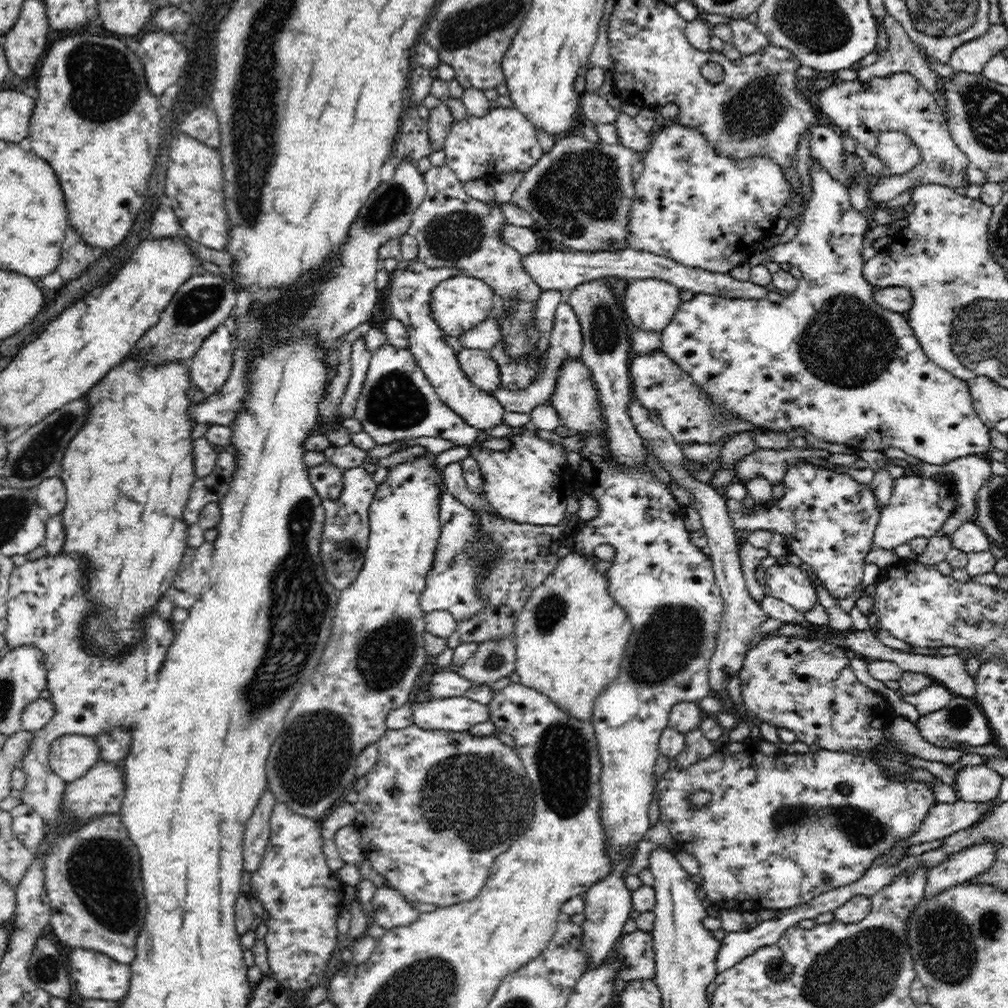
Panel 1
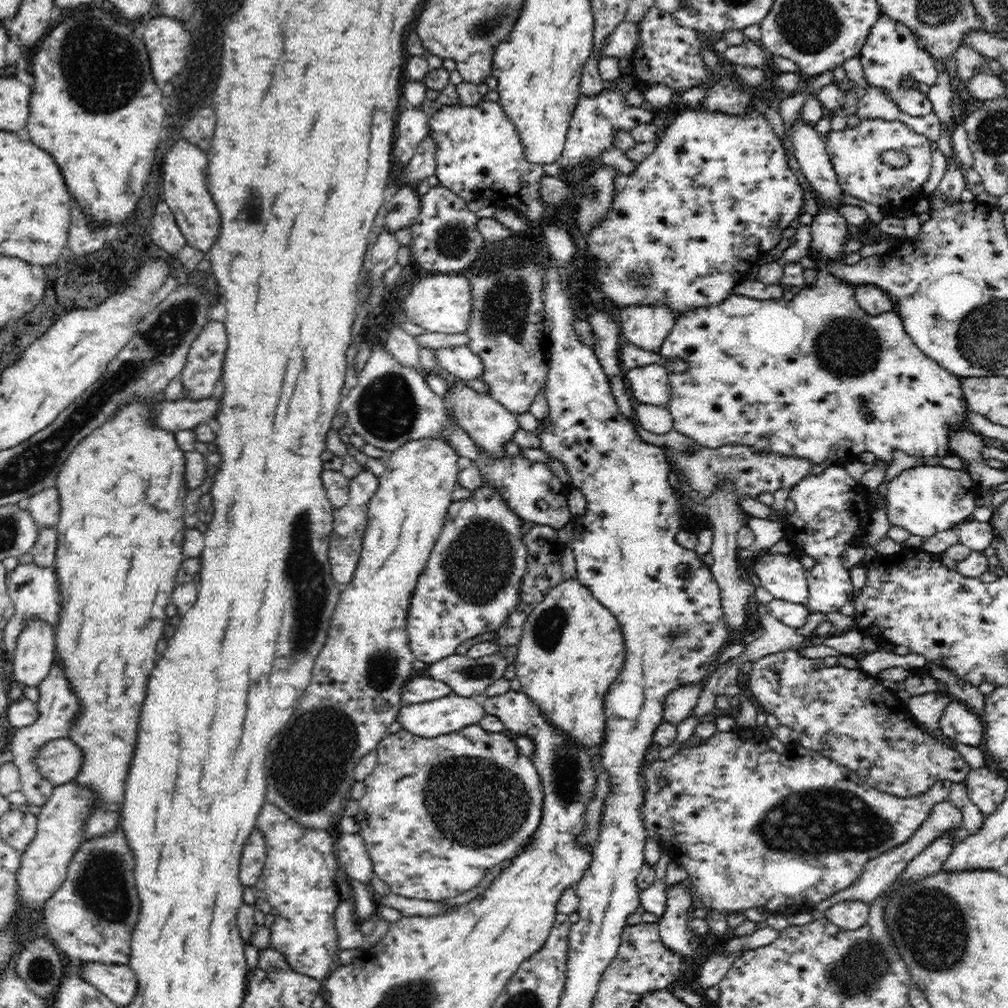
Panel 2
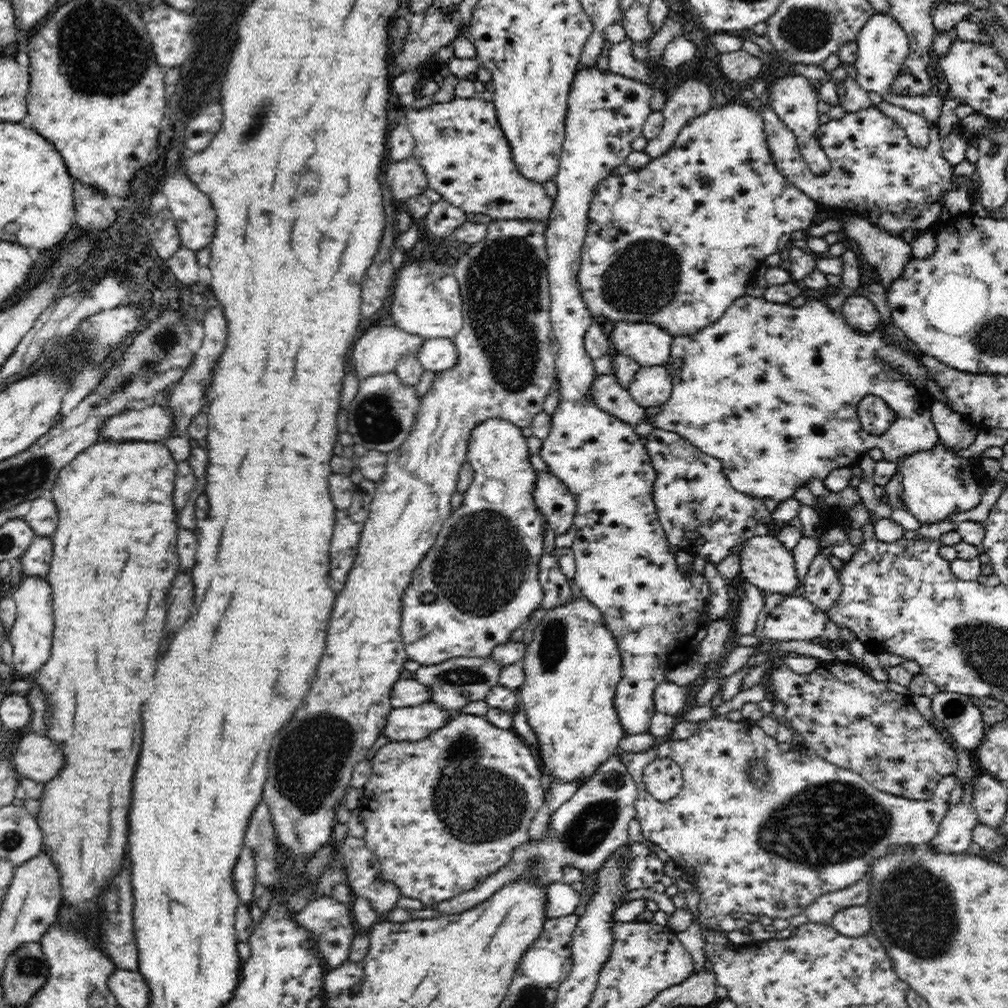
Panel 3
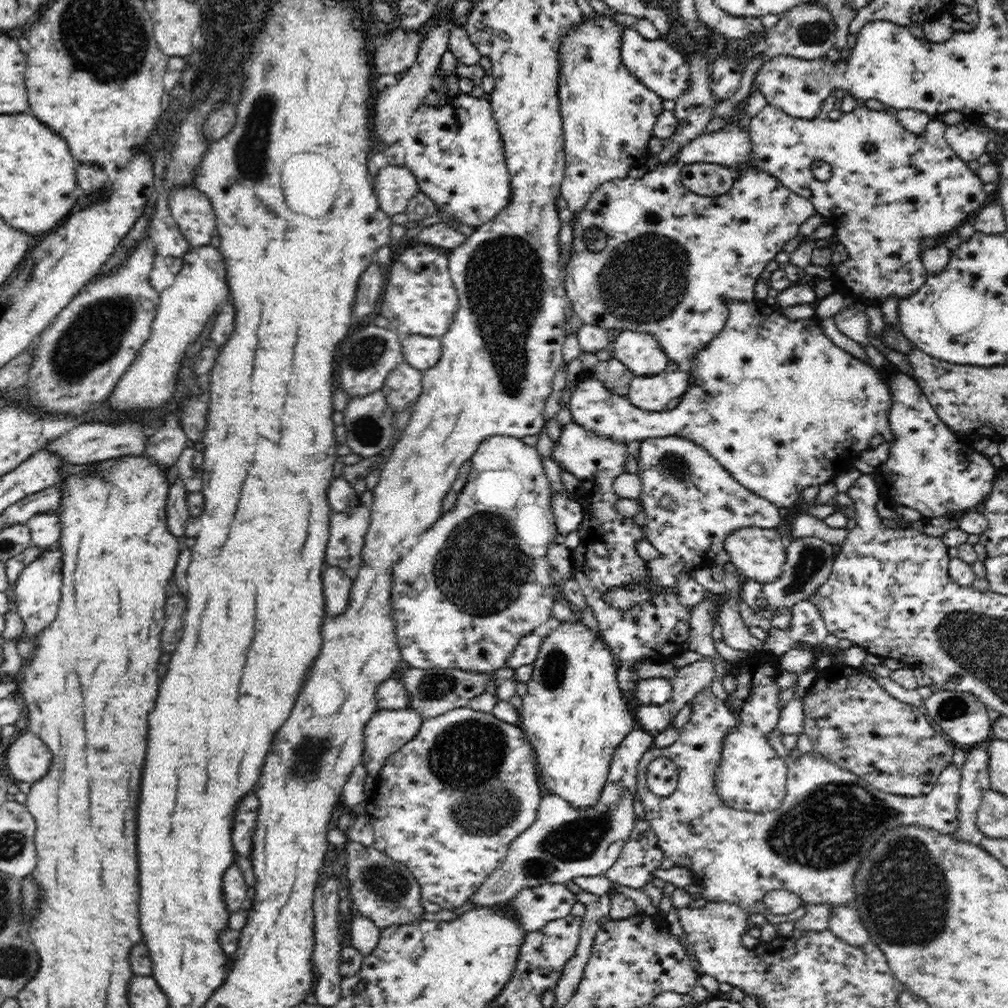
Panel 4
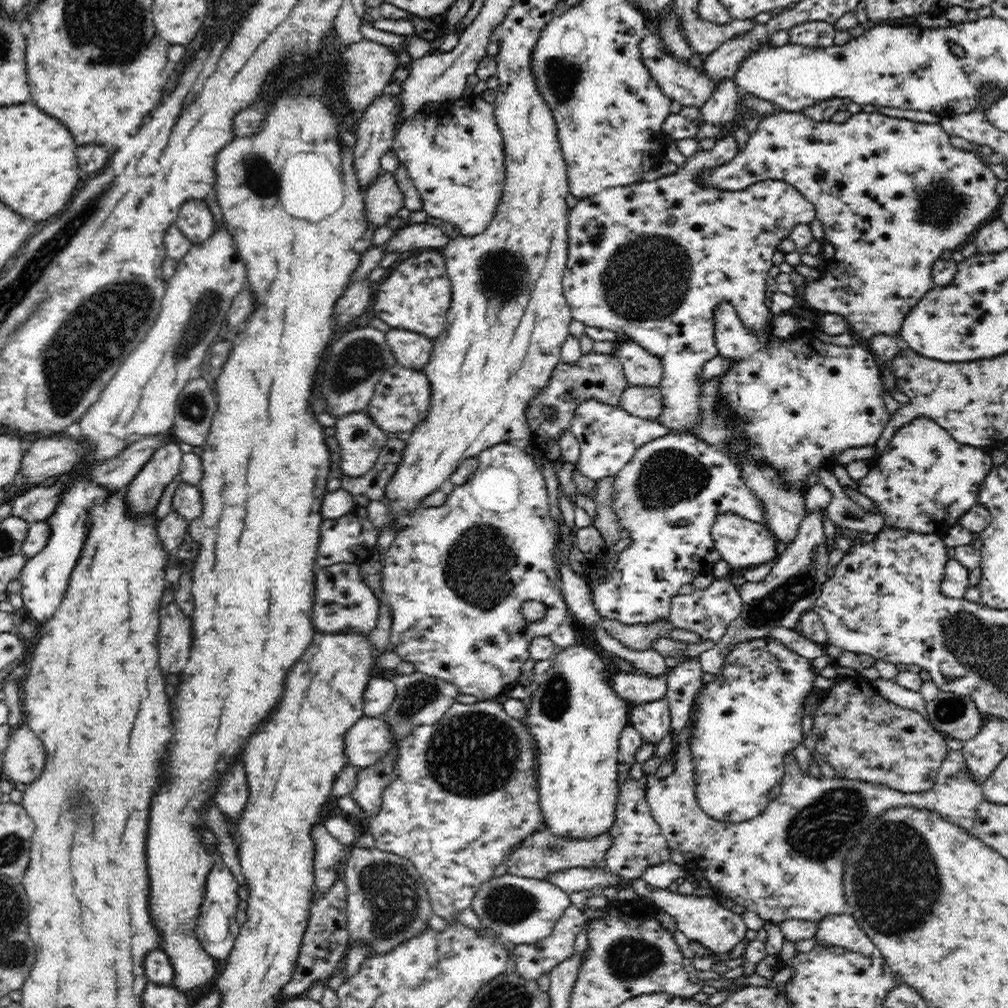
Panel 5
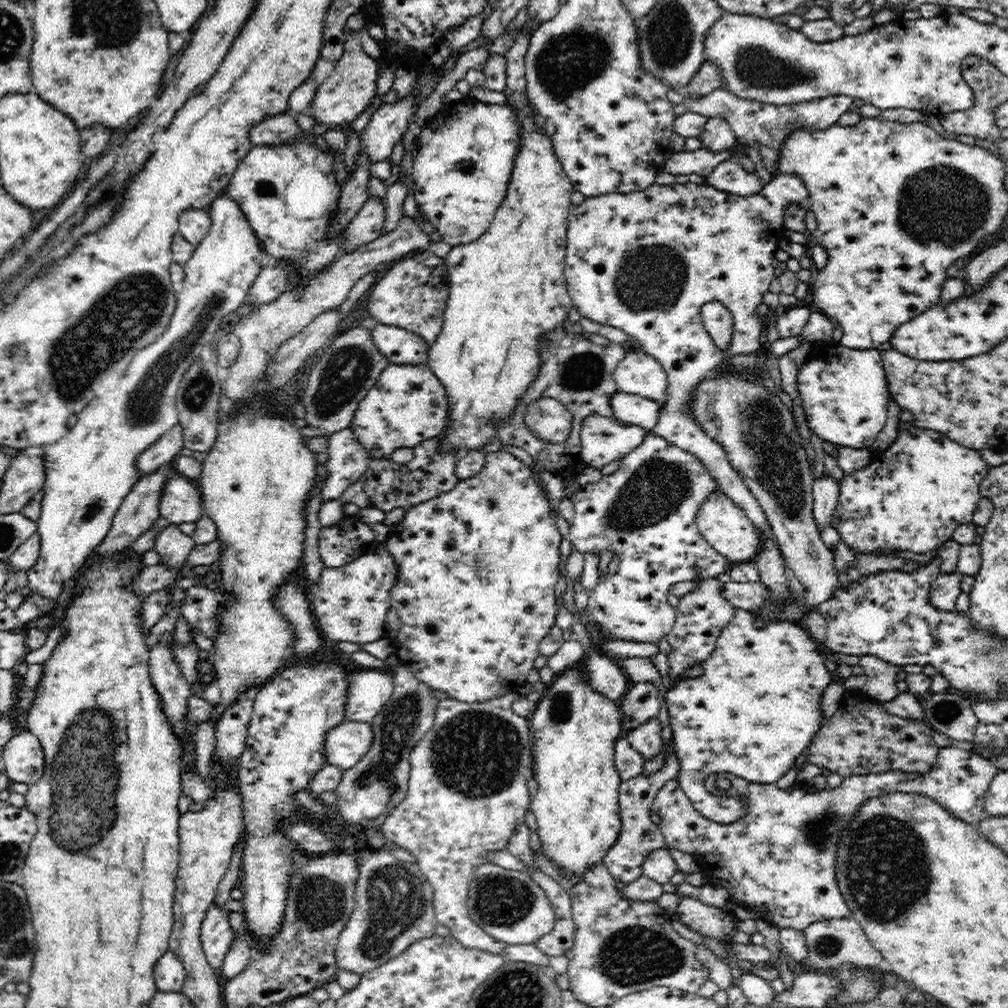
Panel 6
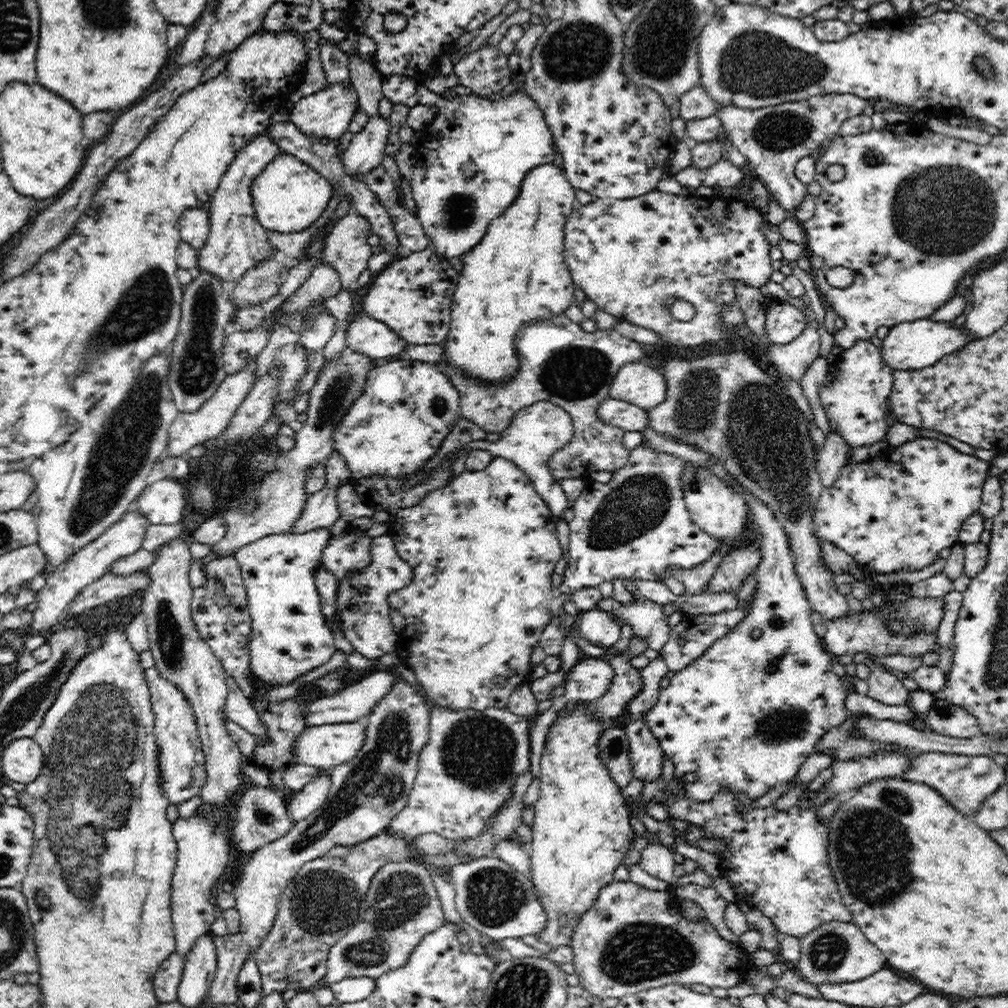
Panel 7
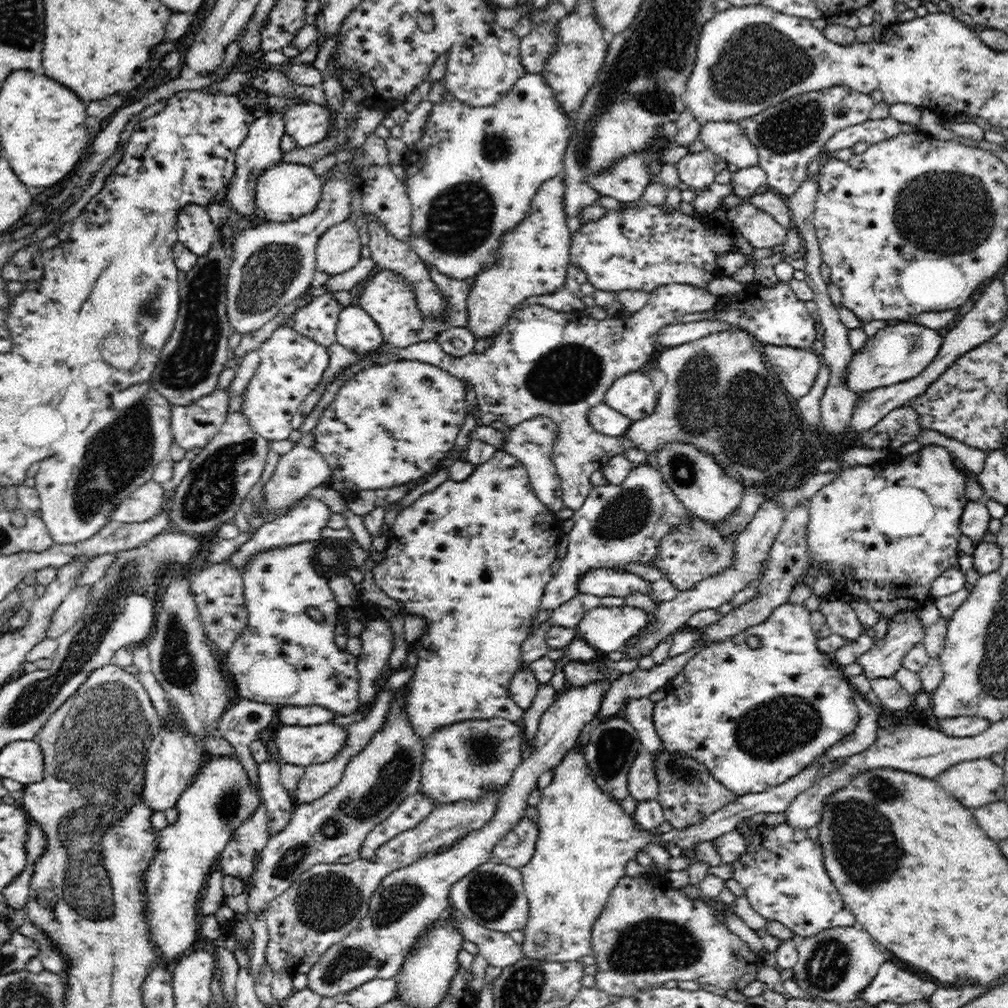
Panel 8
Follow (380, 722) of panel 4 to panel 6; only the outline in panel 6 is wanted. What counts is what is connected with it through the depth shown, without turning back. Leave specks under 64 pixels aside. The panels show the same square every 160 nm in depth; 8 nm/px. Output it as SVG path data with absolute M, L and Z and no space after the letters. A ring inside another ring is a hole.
M344 721L332 726L322 740L327 765L342 770L355 766L372 744L372 729L367 722Z

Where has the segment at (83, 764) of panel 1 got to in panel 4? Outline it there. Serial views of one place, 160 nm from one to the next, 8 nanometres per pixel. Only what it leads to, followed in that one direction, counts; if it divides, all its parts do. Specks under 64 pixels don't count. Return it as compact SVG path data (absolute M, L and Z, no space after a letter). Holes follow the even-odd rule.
M33 732L21 734L6 750L8 773L21 782L32 784L48 773L51 752Z

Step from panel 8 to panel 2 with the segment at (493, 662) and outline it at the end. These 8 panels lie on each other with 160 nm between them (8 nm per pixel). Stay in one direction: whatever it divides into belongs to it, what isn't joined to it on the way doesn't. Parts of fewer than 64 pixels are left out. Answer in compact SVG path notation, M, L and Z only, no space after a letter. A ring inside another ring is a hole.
M454 386L445 396L445 402L453 408L455 416L458 418L459 428L464 429L468 433L468 438L472 439L472 443L478 447L478 451L482 453L482 457L490 459L503 459L506 455L506 445L513 441L514 434L520 429L517 416L504 408L494 398L478 393L468 386ZM482 474L482 484L472 491L472 496L453 501L428 562L418 576L408 606L405 632L409 637L410 651L416 660L427 665L457 654L459 646L469 640L498 632L519 605L519 588L527 573L529 553L523 539L527 533L523 527L525 520L508 506L507 500L498 492Z

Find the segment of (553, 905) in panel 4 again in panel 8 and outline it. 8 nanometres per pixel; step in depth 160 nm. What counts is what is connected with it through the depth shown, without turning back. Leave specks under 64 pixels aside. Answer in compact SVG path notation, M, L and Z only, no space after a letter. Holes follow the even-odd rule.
M491 861L477 866L451 886L449 901L451 909L490 930L508 933L522 930L528 922L530 906L525 895L521 869L510 866Z

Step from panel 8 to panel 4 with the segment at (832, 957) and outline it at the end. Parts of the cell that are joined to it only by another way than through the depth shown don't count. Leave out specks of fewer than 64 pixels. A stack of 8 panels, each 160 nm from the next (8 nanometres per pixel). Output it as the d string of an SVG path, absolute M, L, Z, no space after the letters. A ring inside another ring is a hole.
M850 905L832 909L828 918L828 929L835 937L850 946L861 947L870 943L870 935L862 924L858 911Z

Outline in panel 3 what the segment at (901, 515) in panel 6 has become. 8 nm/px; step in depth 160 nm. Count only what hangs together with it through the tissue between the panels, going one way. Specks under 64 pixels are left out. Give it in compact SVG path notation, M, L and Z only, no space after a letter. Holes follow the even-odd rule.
M865 396L859 402L857 409L864 430L874 435L880 436L892 423L896 422L896 412L878 396ZM938 438L938 442L928 450L916 450L896 460L896 475L900 476L904 492L902 500L918 520L924 524L932 524L948 518L950 514L968 512L976 508L985 492L980 483L984 472L977 458L958 456L952 446L948 446Z

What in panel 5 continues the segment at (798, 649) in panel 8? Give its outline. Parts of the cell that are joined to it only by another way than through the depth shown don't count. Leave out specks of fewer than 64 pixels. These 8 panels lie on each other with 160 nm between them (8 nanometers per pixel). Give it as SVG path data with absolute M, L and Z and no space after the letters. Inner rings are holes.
M725 137L720 139L710 152L697 151L692 158L686 159L684 168L679 168L674 176L662 176L656 182L642 181L640 184L632 184L632 186L602 190L591 197L579 199L578 204L571 208L569 212L569 247L568 260L563 275L563 292L569 304L571 315L574 320L579 320L585 325L605 328L617 334L626 335L627 338L638 343L644 350L660 359L663 366L663 377L658 387L663 405L660 416L656 420L660 422L661 426L668 427L670 433L676 433L677 435L692 435L695 428L702 424L703 410L700 403L700 387L704 380L701 380L701 376L704 365L719 355L714 344L714 317L712 317L714 306L720 302L730 303L736 309L740 321L750 333L761 335L767 332L774 315L771 309L764 305L766 284L770 279L768 270L774 266L772 256L774 256L776 250L779 250L778 244L792 232L792 228L800 224L810 224L816 219L816 210L812 203L800 191L796 190L796 187L786 182L768 180L746 188L746 190L724 191L716 187L710 187L702 179L704 174L708 174L708 172L712 172L712 170L716 170L716 168L720 168L720 166L724 166L724 164L733 160L738 152L738 144L736 144L734 137ZM769 635L760 639L737 643L734 645L734 649L725 655L724 665L718 673L714 674L716 678L713 682L704 684L701 687L699 694L695 697L693 705L690 708L690 738L688 738L688 749L690 749L693 766L695 767L693 772L694 785L696 785L696 798L704 813L716 821L739 823L754 818L754 816L764 810L766 804L770 802L770 799L776 792L780 778L784 776L786 757L788 754L792 754L795 748L802 745L805 739L805 734L802 731L802 719L806 714L805 705L808 702L808 696L812 696L817 691L815 682L818 675L819 672L812 667L812 660L807 660L799 656L794 650L790 650L786 645L771 638Z

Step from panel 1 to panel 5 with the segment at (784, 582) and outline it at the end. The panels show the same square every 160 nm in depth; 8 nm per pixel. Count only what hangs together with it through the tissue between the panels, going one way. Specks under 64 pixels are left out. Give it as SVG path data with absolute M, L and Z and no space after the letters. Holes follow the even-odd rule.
M718 512L712 522L710 536L714 548L720 553L721 559L732 568L755 567L764 562L772 562L776 558L777 539L766 528L764 523L752 522L735 512Z

